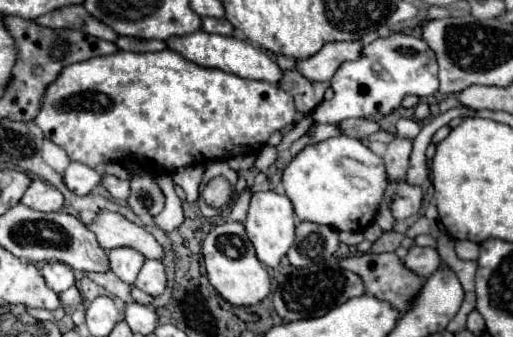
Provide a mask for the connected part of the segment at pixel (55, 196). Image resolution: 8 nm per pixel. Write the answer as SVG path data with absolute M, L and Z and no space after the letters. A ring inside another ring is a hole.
M33 179L21 197L21 203L37 211L59 211L63 207L63 195L49 183Z

